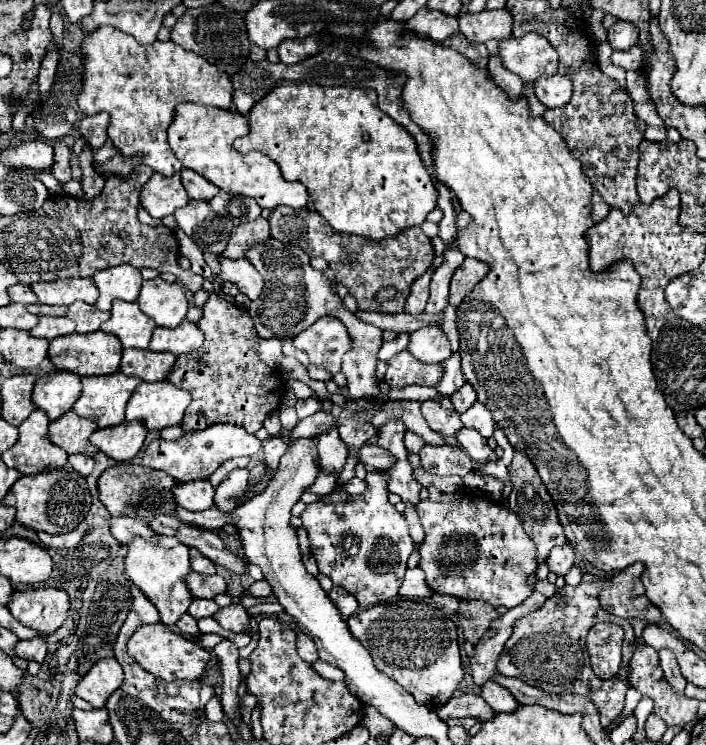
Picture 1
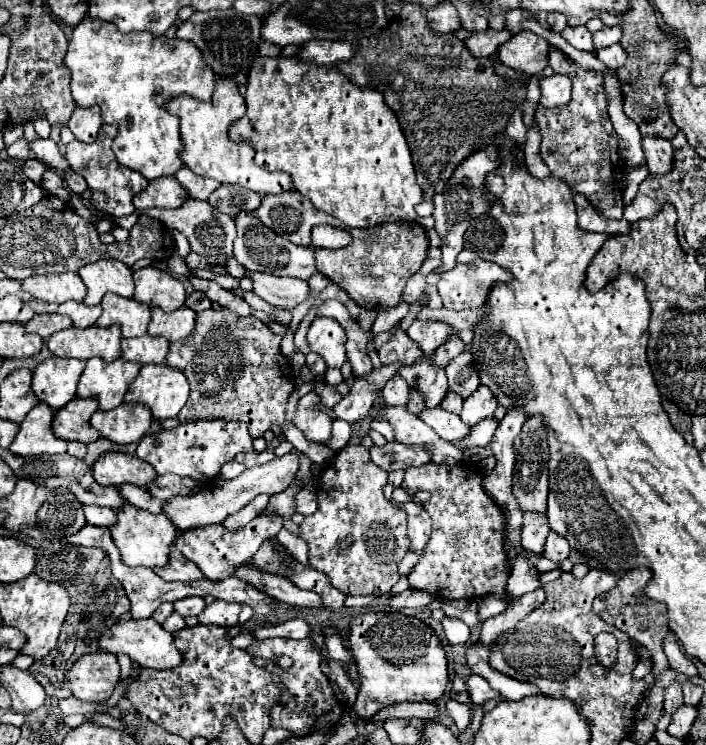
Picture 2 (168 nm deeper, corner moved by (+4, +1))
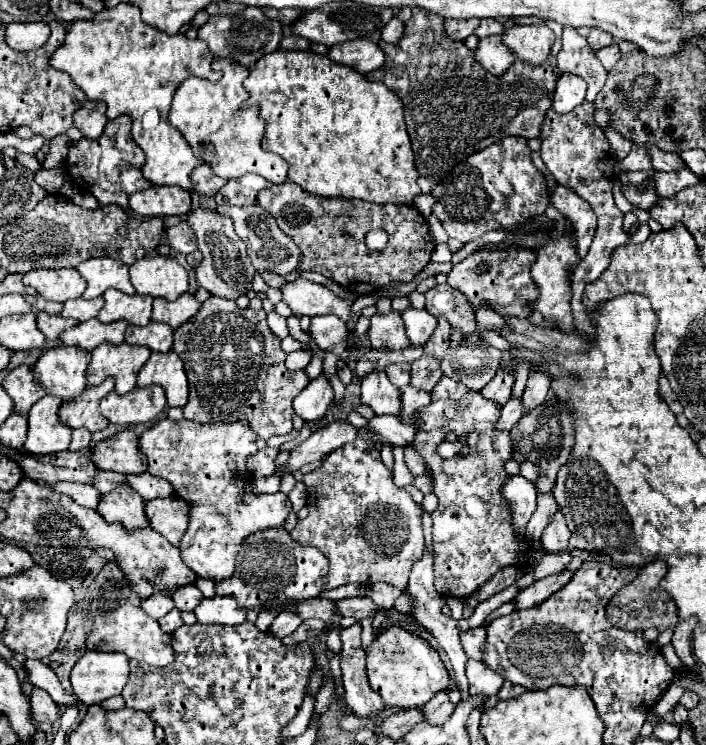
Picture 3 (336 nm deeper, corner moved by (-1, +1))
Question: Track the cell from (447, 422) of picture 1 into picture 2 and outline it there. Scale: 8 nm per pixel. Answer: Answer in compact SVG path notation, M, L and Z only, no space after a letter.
M423 354L423 360L415 360L415 364L401 368L399 374L425 396L427 408L437 408L447 394L445 370L431 364L431 356L427 354Z

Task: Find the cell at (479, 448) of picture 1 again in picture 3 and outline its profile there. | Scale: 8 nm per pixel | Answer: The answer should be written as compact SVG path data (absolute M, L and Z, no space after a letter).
M408 386L408 388L402 388L400 390L400 398L404 400L404 416L400 416L402 422L414 426L416 424L416 412L424 406L430 404L430 394L424 392L424 390L418 390L414 386Z

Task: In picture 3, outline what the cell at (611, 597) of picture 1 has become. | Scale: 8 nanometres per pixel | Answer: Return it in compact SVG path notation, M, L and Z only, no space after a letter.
M660 560L640 568L634 582L630 582L620 592L616 592L610 600L610 604L606 606L608 622L618 626L618 628L624 628L624 630L648 630L648 628L666 630L666 628L678 624L676 604L668 596L668 592L664 592L660 588L660 580L664 578L664 574L666 574L666 564L660 562Z

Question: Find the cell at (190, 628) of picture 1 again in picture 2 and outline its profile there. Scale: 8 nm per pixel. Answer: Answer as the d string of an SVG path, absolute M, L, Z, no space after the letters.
M173 612L173 614L163 622L163 628L173 634L173 632L177 632L179 628L185 628L185 620L183 620L177 612Z

